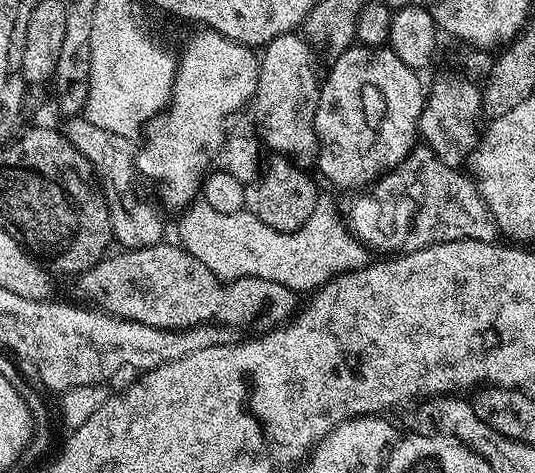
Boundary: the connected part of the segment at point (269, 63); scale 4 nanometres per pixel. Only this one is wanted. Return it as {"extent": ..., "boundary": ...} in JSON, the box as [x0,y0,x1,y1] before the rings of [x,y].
{"extent":[252,32,320,158],"boundary":[[[297,32],[273,37],[260,53],[258,82],[252,98],[252,110],[258,120],[256,133],[267,150],[274,149],[270,151],[286,158],[313,158],[318,151],[314,120],[318,110],[320,77],[314,74],[313,55],[310,42]]]}

